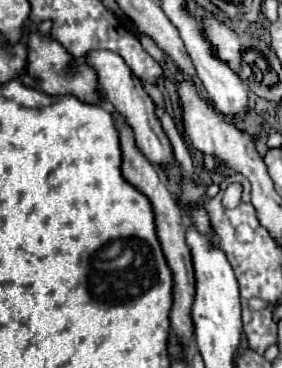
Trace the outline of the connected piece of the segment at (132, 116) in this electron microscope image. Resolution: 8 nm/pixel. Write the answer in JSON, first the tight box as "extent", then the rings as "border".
{"extent":[70,49,174,169],"border":[[[98,49],[98,51],[90,51],[84,59],[72,59],[70,67],[78,67],[78,65],[82,65],[82,61],[86,61],[88,65],[92,65],[96,69],[96,73],[98,73],[98,91],[100,91],[102,99],[106,103],[110,103],[126,119],[126,123],[132,127],[136,147],[142,151],[142,155],[148,159],[148,163],[156,169],[164,167],[164,163],[174,163],[174,149],[172,149],[172,143],[170,143],[160,119],[156,117],[154,101],[144,91],[140,79],[136,75],[132,75],[132,69],[124,63],[124,59],[116,53],[112,53],[112,51]]]}

